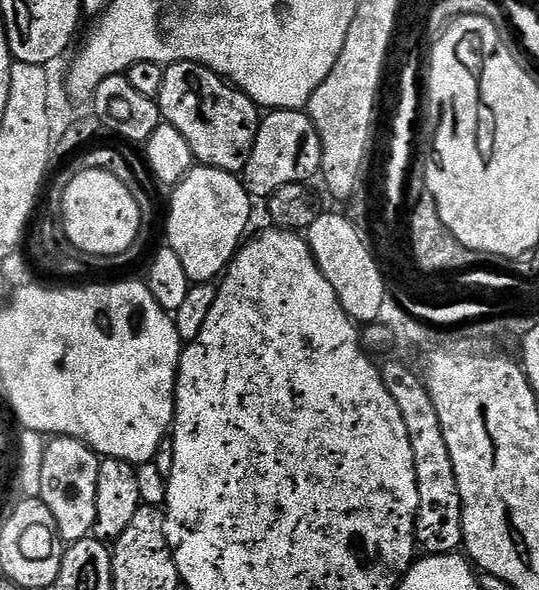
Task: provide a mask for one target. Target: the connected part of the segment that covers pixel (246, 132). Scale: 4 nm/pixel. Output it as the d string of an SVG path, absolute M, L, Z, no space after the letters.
M180 60L165 68L163 90L159 90L156 102L161 108L162 121L175 126L175 130L187 138L187 146L191 146L191 154L198 165L244 173L247 158L251 158L255 146L257 127L263 119L252 98L202 64Z

